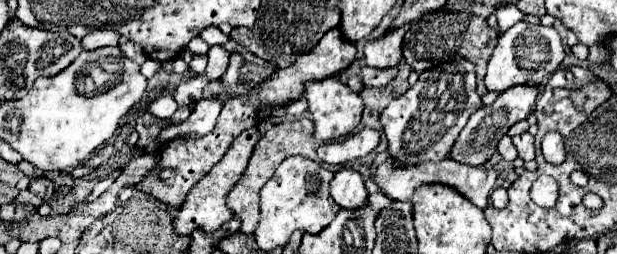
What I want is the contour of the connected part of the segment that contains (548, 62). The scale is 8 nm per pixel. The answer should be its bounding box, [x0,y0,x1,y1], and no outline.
[485,23,565,91]

